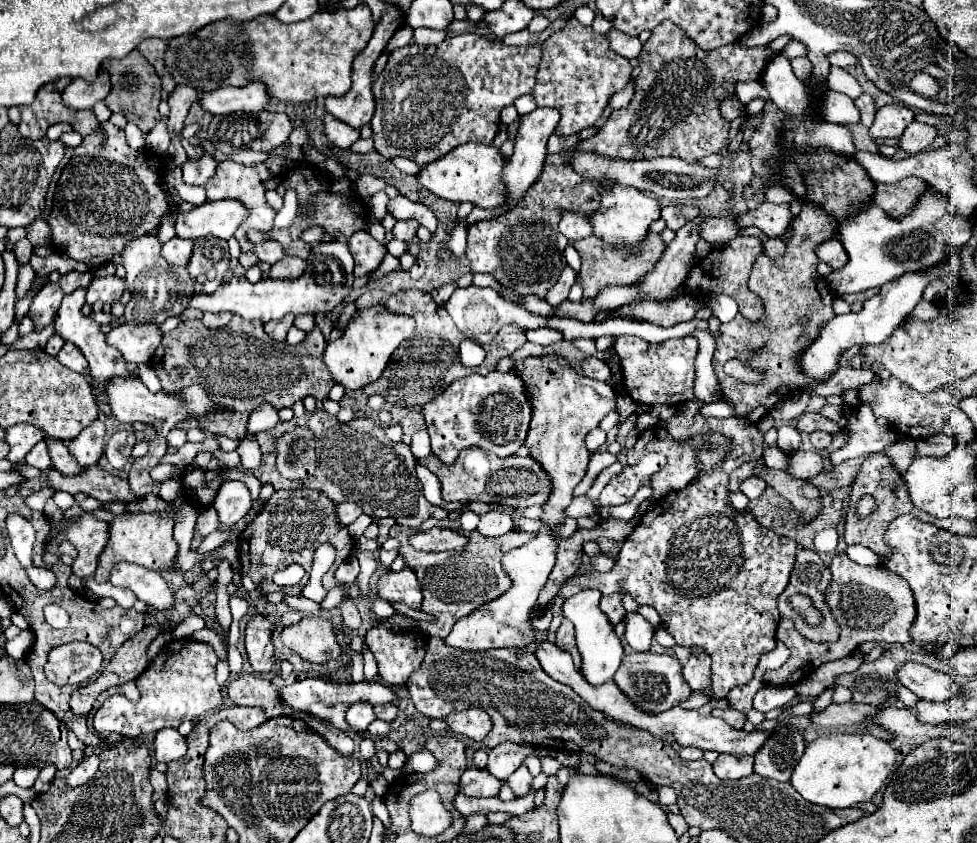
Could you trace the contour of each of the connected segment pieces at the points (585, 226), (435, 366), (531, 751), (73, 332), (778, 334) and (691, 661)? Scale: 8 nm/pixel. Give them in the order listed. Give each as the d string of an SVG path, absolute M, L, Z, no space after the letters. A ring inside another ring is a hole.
M562 210L560 214L562 214L562 216L560 216L558 228L560 228L560 232L562 232L570 242L582 240L582 238L586 238L586 236L592 234L592 228L590 228L588 220L586 220L582 214L572 212L572 210Z
M406 288L392 294L386 302L392 312L412 316L416 320L414 336L408 342L402 342L396 348L396 358L386 366L380 380L364 386L368 396L380 394L386 402L398 406L422 406L426 400L444 392L450 382L454 382L454 348L462 342L462 334L454 328L450 314L444 306L436 304L426 290L420 288Z
M502 742L496 748L488 752L488 772L496 776L498 780L506 782L506 778L524 764L528 756L538 756L538 758L556 758L558 752L550 748L540 748L532 744L514 744L514 742Z
M78 288L78 290L74 290L72 294L64 296L64 300L62 300L62 304L60 304L60 308L58 308L56 316L54 316L54 326L56 326L56 332L58 332L64 340L74 342L74 344L82 350L82 354L86 356L88 366L90 366L90 370L92 370L92 376L94 376L94 380L96 380L94 386L102 388L104 382L106 382L106 378L126 376L126 374L130 374L130 372L136 372L136 366L130 366L130 364L122 358L122 354L118 352L118 348L112 348L112 346L106 342L106 334L102 332L102 324L98 324L98 322L94 322L92 318L86 318L86 316L82 314L82 306L86 304L84 296L86 296L86 290L84 290L84 288Z
M804 202L802 212L788 226L790 236L786 240L786 254L782 258L770 258L766 252L762 252L754 262L748 288L750 292L760 296L766 308L766 316L753 324L738 313L728 324L722 324L722 340L718 340L712 364L718 374L724 400L728 400L734 406L736 416L748 422L758 422L778 404L780 398L788 396L790 392L812 386L812 380L800 368L798 358L818 338L820 326L824 326L828 320L836 316L832 310L834 296L830 292L830 286L816 272L818 258L814 254L814 248L820 244L820 240L832 238L836 228L838 222L830 214L826 214L824 208L812 202ZM800 268L810 268L810 298L808 298L808 278L804 272L800 272ZM800 316L810 316L810 334L794 334L800 330L798 324ZM730 358L744 358L752 362L752 366L764 368L766 378L760 384L744 384L728 376L722 366Z
M690 648L690 658L684 664L684 678L694 690L710 686L710 656L702 648Z

